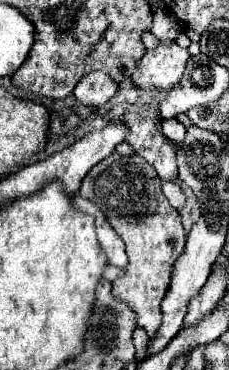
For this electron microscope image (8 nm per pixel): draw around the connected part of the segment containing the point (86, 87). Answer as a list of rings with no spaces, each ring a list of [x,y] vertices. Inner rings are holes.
[[[92,71],[78,83],[78,87],[74,89],[74,97],[86,107],[102,107],[116,95],[116,91],[118,85],[110,79],[108,73]]]

